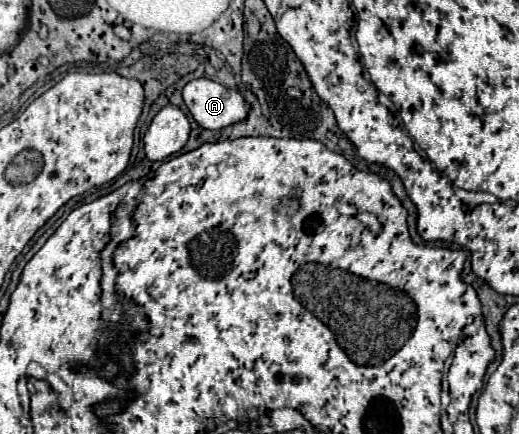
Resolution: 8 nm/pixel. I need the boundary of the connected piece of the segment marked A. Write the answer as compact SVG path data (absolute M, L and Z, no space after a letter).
M192 80L184 86L182 94L192 118L200 128L222 130L248 118L248 102L244 96L240 96L238 90L226 88L214 80Z

